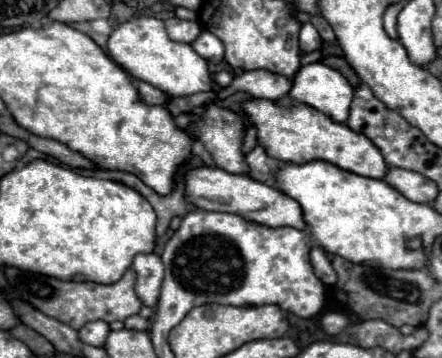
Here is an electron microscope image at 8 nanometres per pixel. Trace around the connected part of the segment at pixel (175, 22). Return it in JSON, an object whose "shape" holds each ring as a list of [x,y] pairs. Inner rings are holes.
{"shape":[[[171,16],[165,20],[165,28],[171,40],[175,42],[187,42],[191,44],[197,34],[201,34],[201,24],[199,22],[189,22],[189,20],[179,20],[177,16]]]}

